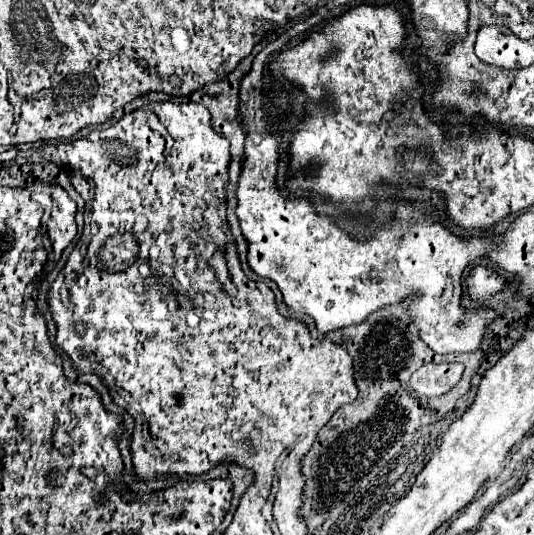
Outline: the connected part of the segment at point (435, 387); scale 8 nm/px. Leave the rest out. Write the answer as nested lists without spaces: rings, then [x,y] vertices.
[[[426,364],[412,374],[410,386],[422,396],[436,398],[450,392],[462,378],[462,372],[462,364]]]

